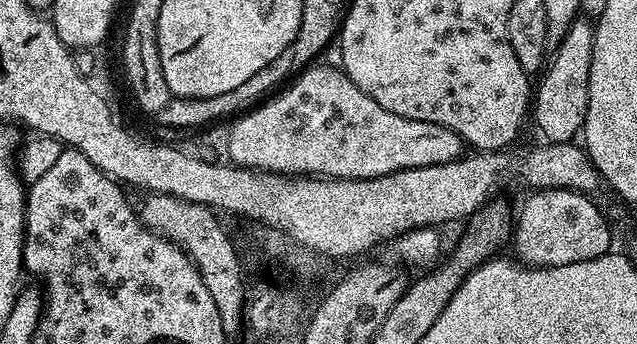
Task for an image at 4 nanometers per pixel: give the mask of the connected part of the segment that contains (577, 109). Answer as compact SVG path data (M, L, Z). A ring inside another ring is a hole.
M592 20L573 21L564 35L562 43L552 50L543 72L541 82L536 82L535 96L531 101L531 117L537 120L537 129L549 143L573 141L584 130L589 98L589 75L591 73L591 51L593 50Z

